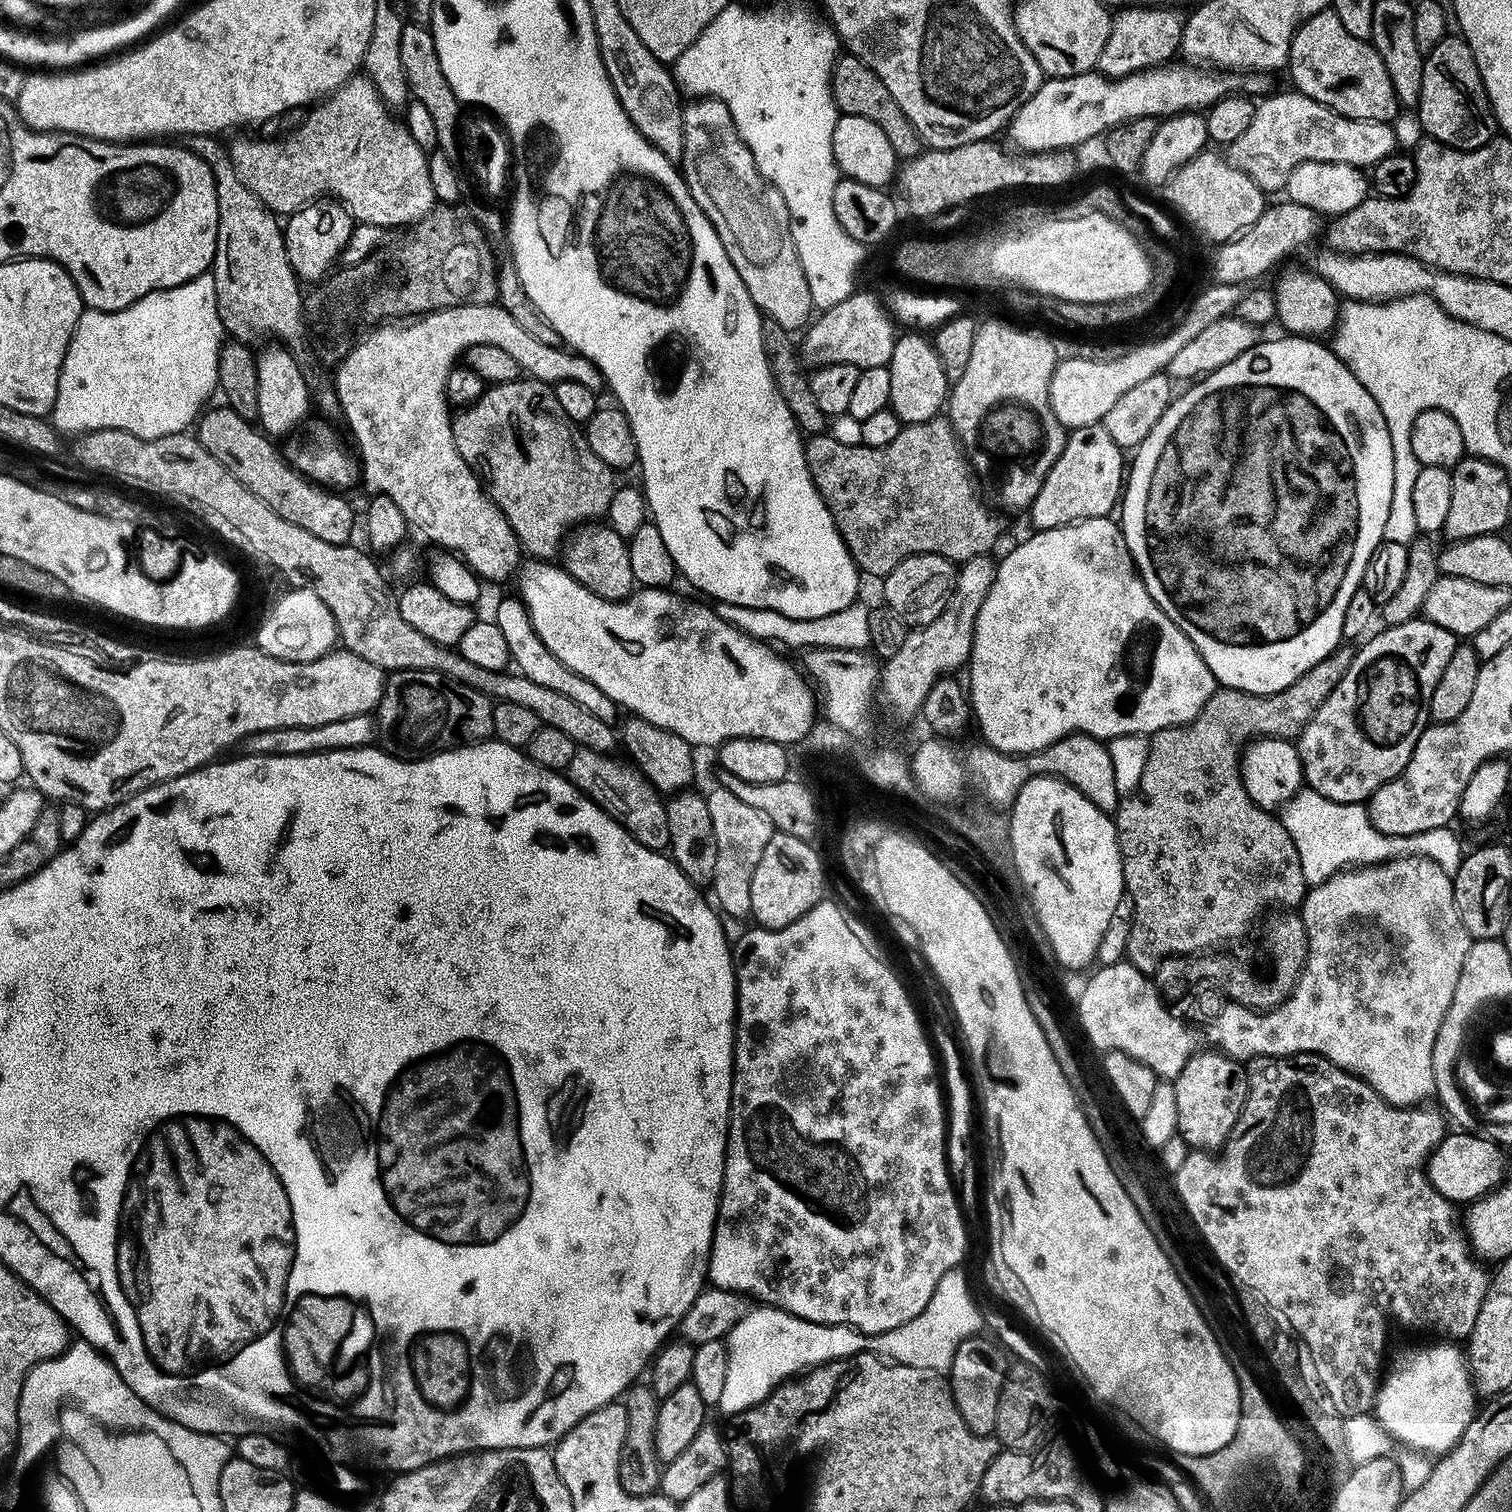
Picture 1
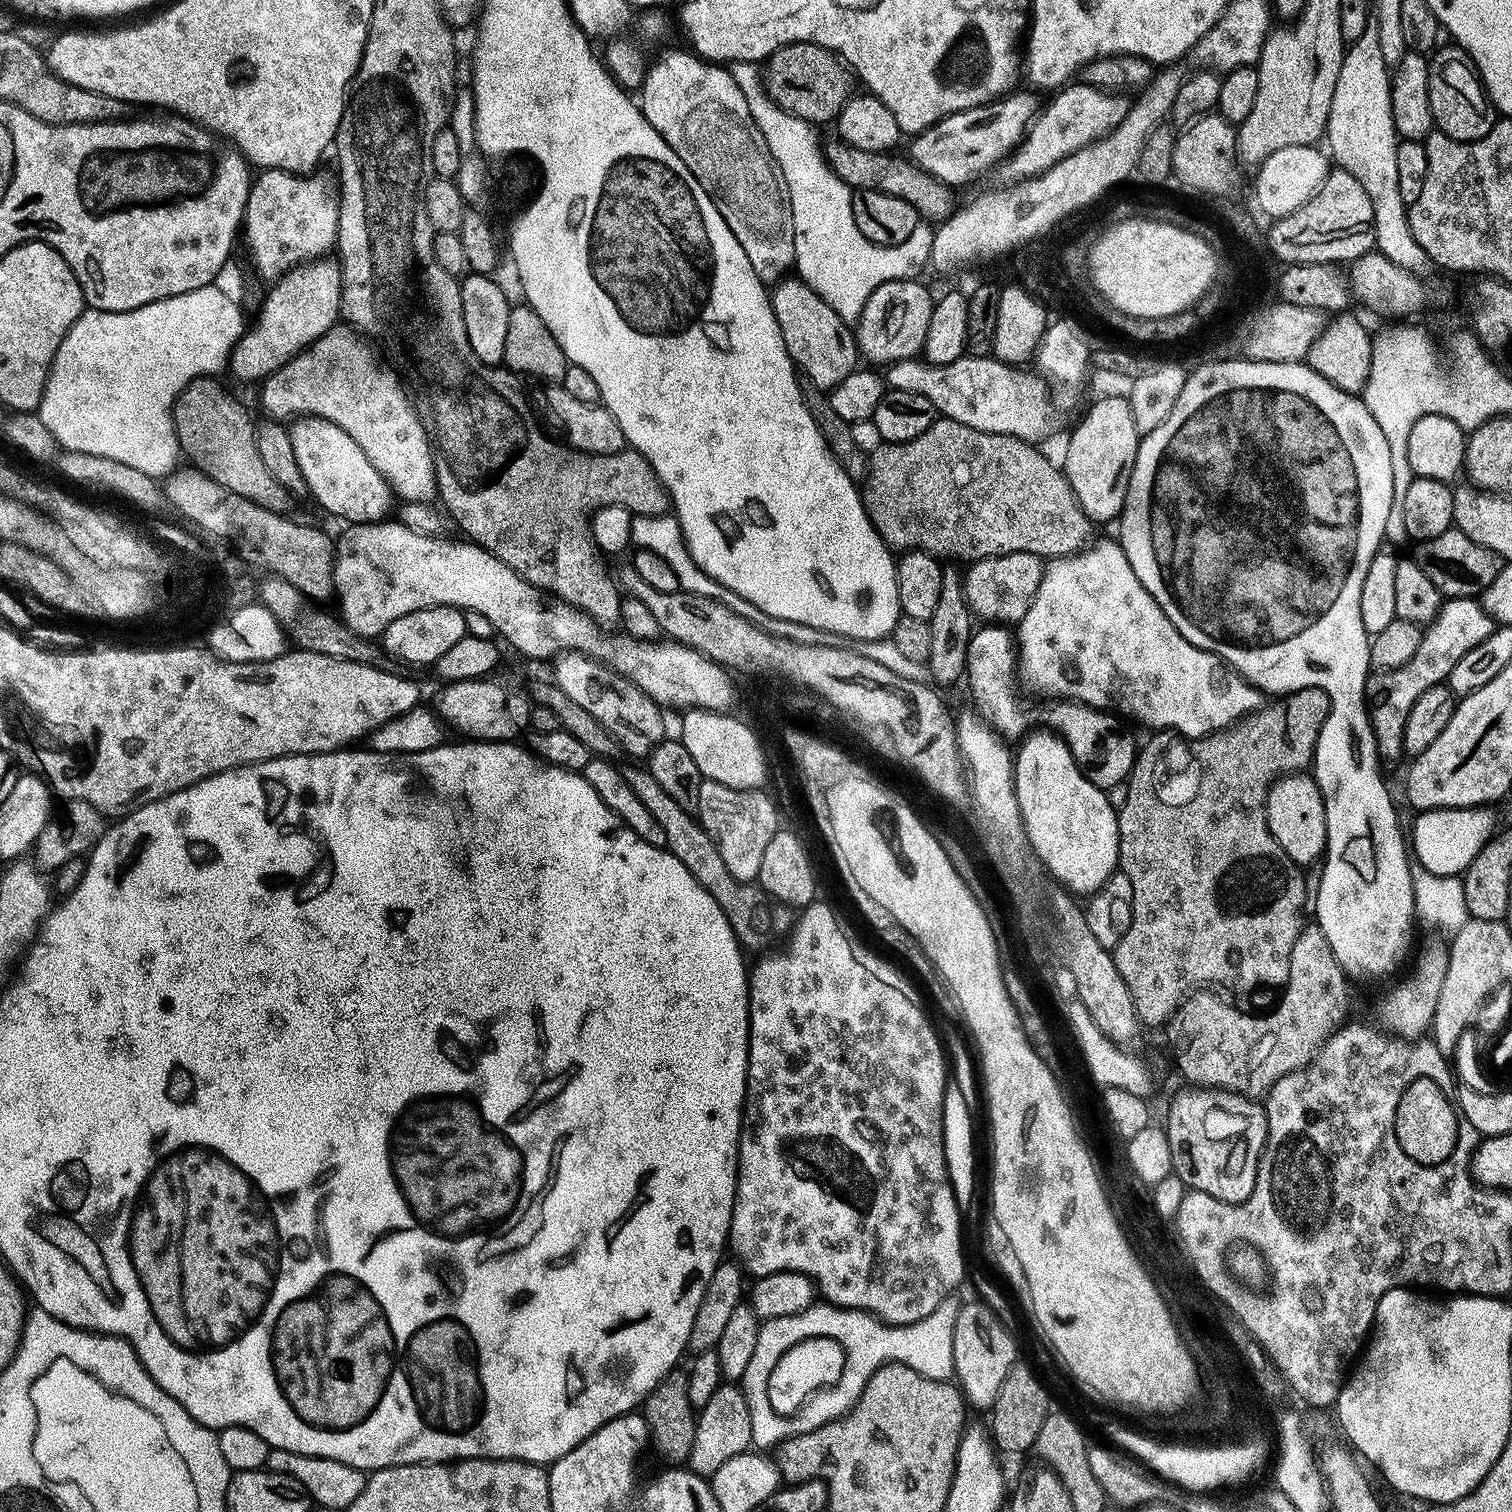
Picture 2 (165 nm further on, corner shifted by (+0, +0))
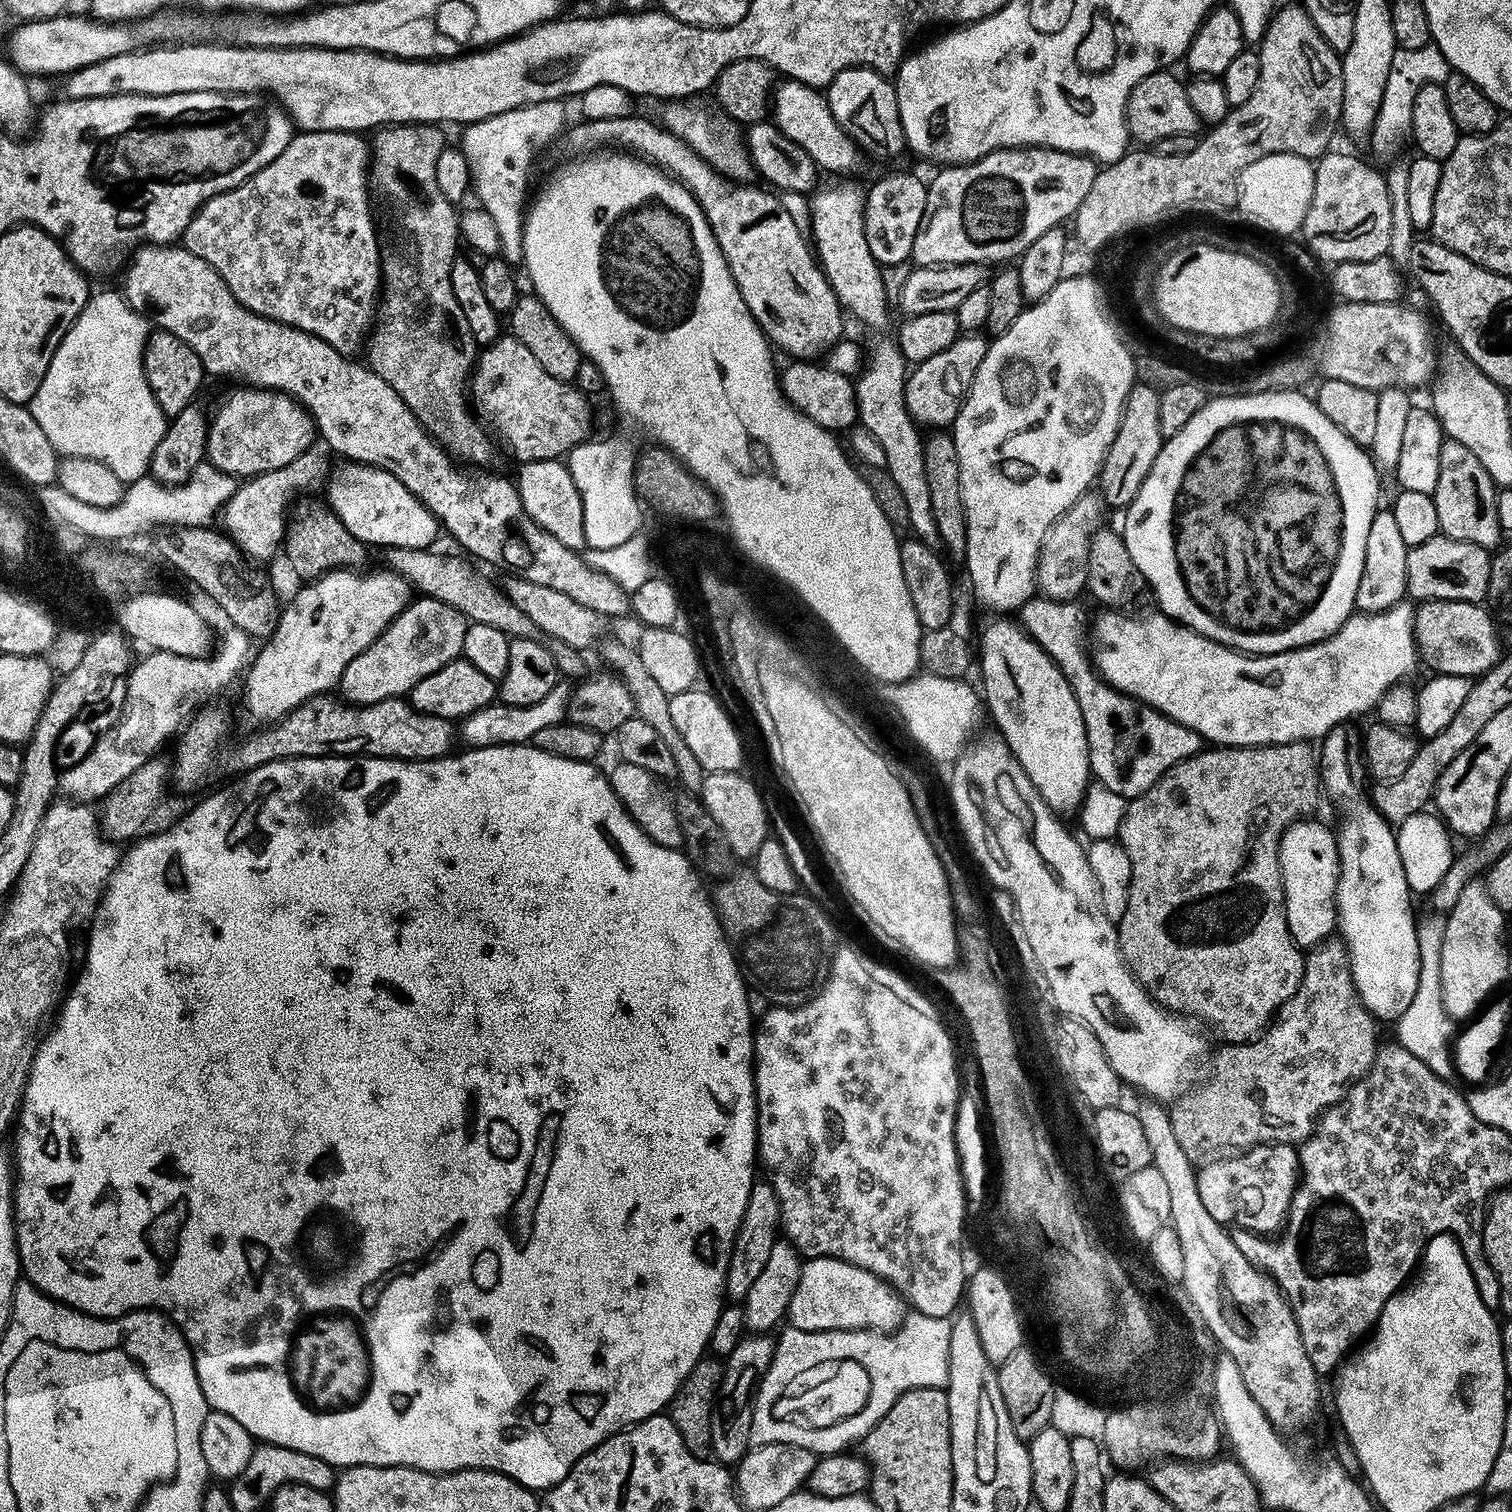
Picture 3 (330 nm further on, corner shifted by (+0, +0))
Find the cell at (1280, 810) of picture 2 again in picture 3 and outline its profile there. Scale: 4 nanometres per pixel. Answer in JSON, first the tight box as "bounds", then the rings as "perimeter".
{"bounds":[1280,818,1340,950],"perimeter":[[[1301,818],[1280,839],[1280,873],[1284,887],[1286,922],[1294,942],[1311,950],[1337,931],[1336,891],[1340,882],[1338,836],[1316,818]]]}

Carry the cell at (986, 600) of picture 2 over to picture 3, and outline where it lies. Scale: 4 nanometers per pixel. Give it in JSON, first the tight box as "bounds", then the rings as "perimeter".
{"bounds":[1036,490,1106,600],"perimeter":[[[1089,490],[1064,516],[1059,516],[1050,530],[1046,530],[1036,563],[1037,589],[1049,600],[1076,600],[1088,582],[1088,551],[1092,535],[1101,527],[1106,505],[1095,491]]]}

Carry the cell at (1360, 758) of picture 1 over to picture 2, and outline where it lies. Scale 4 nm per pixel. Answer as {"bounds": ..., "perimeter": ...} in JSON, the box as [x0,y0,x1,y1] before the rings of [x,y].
{"bounds":[1366,596,1497,761],"perimeter":[[[1466,596],[1445,599],[1440,613],[1423,631],[1414,658],[1410,658],[1410,662],[1406,662],[1401,668],[1369,675],[1366,692],[1384,690],[1390,694],[1384,700],[1384,704],[1380,704],[1378,700],[1370,701],[1372,729],[1376,731],[1376,749],[1385,761],[1396,760],[1399,756],[1405,755],[1406,718],[1410,718],[1414,702],[1418,702],[1418,698],[1422,698],[1426,690],[1430,690],[1436,684],[1445,683],[1452,673],[1454,664],[1462,662],[1462,658],[1470,650],[1474,650],[1474,646],[1486,642],[1486,638],[1490,638],[1497,627],[1496,621],[1484,609],[1479,599]]]}

